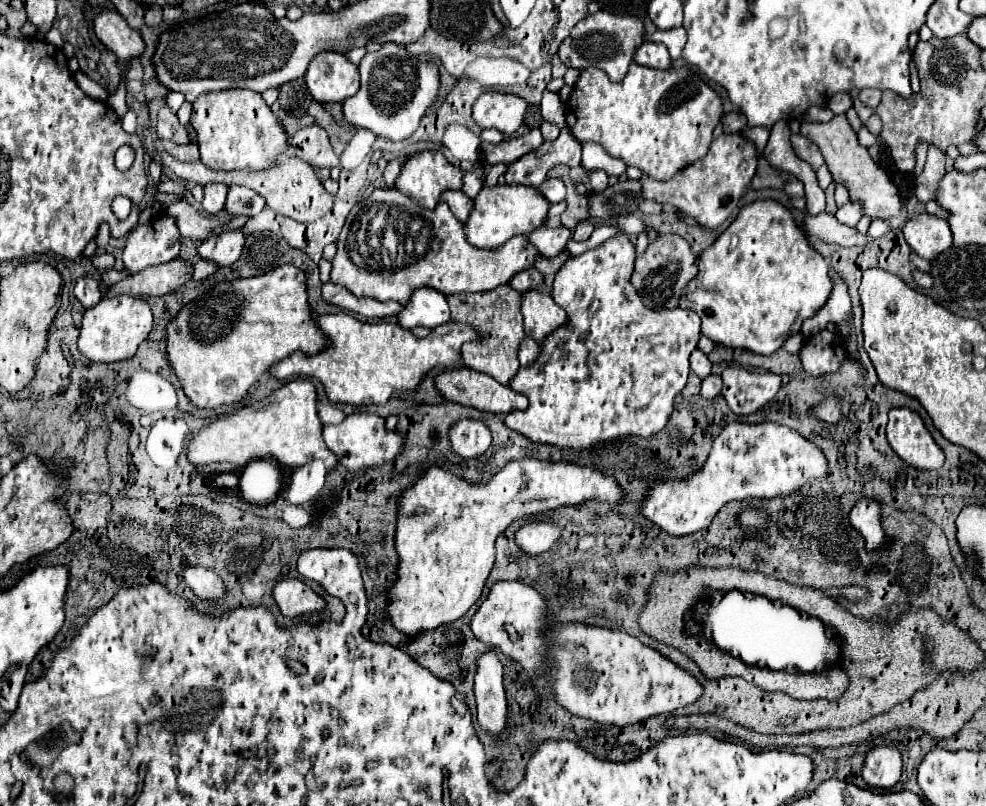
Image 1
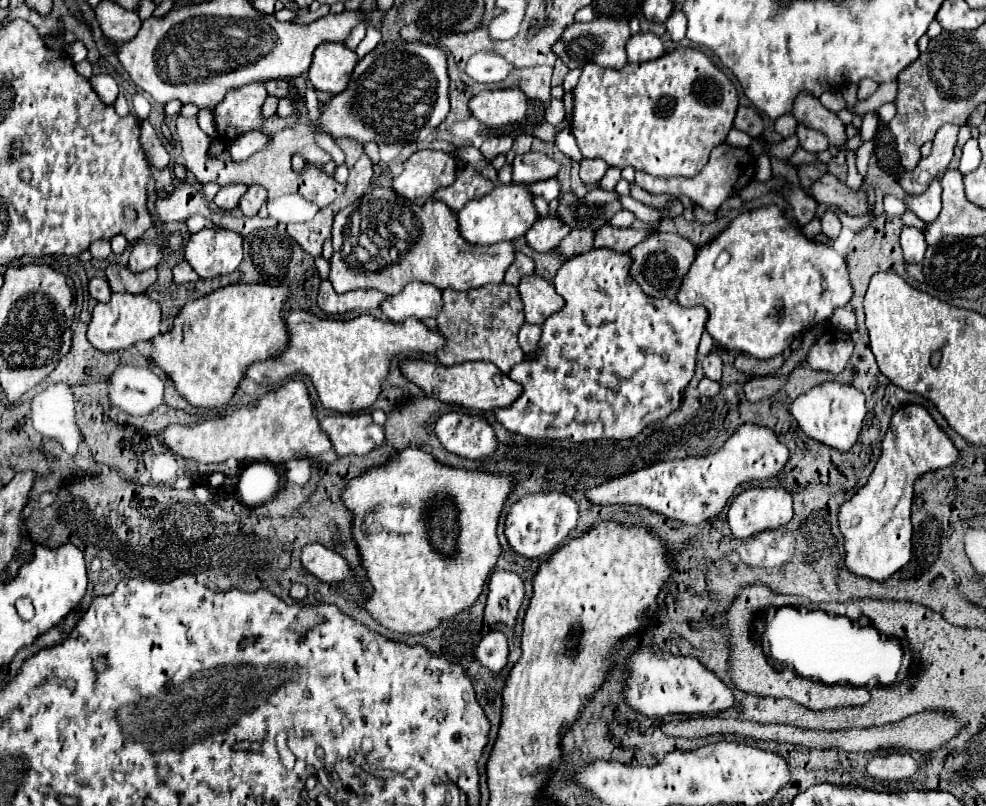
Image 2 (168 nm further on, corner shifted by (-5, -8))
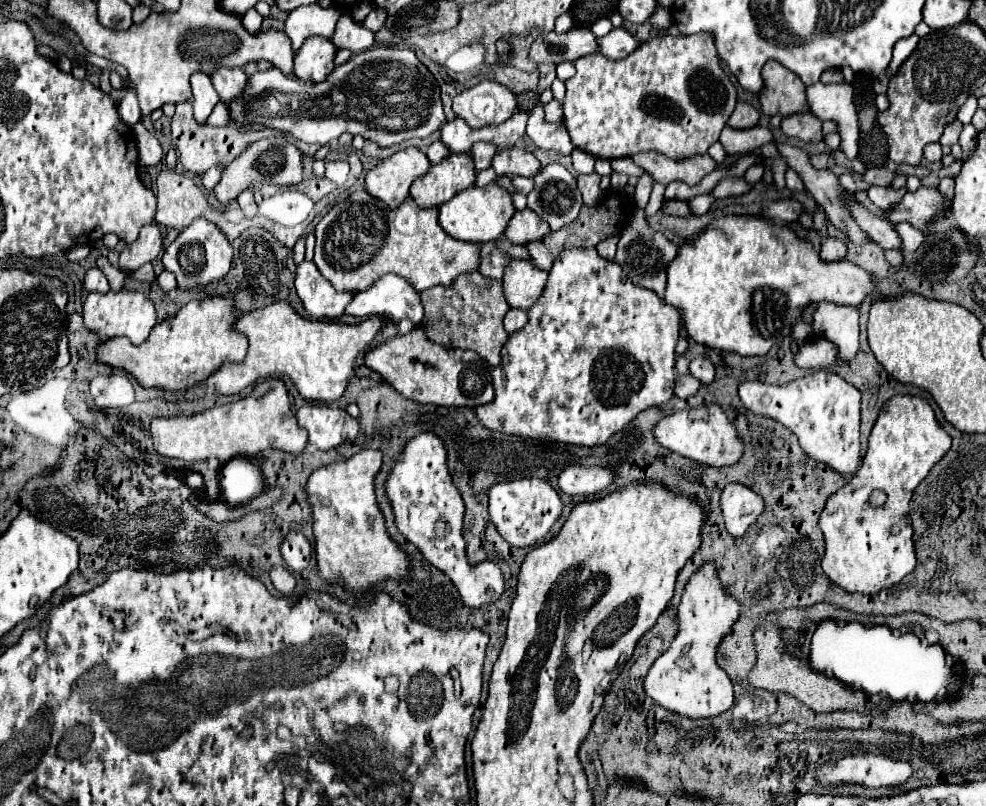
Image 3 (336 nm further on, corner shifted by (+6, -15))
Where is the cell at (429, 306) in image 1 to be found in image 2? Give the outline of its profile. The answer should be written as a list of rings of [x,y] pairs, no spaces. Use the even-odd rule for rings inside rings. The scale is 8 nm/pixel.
[[[424,282],[406,284],[396,296],[386,296],[380,310],[394,322],[404,322],[406,318],[434,318],[442,310],[442,292]]]

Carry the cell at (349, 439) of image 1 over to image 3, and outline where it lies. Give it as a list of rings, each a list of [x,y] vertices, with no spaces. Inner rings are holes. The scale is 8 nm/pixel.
[[[303,405],[297,411],[299,425],[309,433],[309,443],[321,451],[353,443],[359,433],[359,421],[347,411],[329,405]]]

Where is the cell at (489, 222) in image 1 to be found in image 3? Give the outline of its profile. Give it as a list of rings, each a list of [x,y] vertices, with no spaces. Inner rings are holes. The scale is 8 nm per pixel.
[[[489,183],[487,187],[465,189],[449,203],[443,203],[443,207],[439,207],[439,221],[443,231],[449,233],[453,239],[467,241],[467,243],[497,241],[505,233],[505,227],[513,215],[515,215],[515,205],[511,195],[493,183]]]

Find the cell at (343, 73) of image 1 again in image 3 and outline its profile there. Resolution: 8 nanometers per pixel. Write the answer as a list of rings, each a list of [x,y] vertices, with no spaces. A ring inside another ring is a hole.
[[[311,37],[295,55],[293,73],[305,83],[321,83],[335,69],[337,47],[323,37]]]

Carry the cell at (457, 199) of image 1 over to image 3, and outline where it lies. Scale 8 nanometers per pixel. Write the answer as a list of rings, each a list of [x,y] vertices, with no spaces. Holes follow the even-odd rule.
[[[453,153],[453,157],[433,165],[425,179],[413,183],[411,197],[421,209],[441,207],[463,189],[473,187],[475,175],[477,171],[471,153]]]

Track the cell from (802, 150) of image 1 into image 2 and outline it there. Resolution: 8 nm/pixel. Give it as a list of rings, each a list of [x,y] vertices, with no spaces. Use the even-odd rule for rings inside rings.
[[[798,124],[796,136],[800,140],[800,146],[808,152],[820,152],[828,148],[828,138],[822,136],[822,132],[816,132],[812,128],[806,128],[804,124]]]

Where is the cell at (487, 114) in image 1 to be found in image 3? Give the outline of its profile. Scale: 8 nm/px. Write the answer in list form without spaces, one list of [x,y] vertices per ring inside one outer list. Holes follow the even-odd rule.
[[[481,81],[453,99],[455,115],[465,119],[473,129],[501,125],[515,113],[515,109],[515,95],[493,81]]]

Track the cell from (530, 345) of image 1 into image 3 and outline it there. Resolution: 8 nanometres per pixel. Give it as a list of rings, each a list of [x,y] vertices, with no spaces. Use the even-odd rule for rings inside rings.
[[[511,309],[507,315],[505,315],[505,331],[509,335],[521,331],[527,323],[527,313],[525,311],[517,311],[517,309]]]

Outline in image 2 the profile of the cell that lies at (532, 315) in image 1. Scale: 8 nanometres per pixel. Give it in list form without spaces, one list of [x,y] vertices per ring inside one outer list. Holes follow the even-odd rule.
[[[536,272],[520,280],[518,292],[524,302],[526,320],[530,324],[542,324],[552,312],[558,312],[564,306],[564,300],[556,294],[554,284]]]

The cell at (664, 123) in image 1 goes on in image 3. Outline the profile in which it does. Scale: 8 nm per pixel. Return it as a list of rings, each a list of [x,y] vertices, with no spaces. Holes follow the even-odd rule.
[[[711,35],[653,37],[641,43],[635,55],[621,61],[611,61],[597,53],[577,59],[575,69],[577,73],[565,83],[567,93],[563,103],[563,123],[575,149],[597,159],[613,161],[633,157],[643,151],[655,151],[675,161],[705,155],[707,149],[719,141],[719,133],[737,103],[735,85],[719,67],[719,57]]]

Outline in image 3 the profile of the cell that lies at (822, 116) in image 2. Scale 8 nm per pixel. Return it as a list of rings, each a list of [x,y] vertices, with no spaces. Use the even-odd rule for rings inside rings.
[[[769,61],[763,67],[763,73],[765,73],[765,91],[761,93],[759,101],[761,101],[761,107],[763,107],[765,115],[773,117],[773,115],[779,113],[781,117],[789,117],[789,115],[795,115],[795,113],[807,113],[809,111],[809,103],[807,103],[807,95],[805,95],[805,85],[801,83],[801,79],[797,75],[793,75],[789,69],[781,67],[775,61]]]

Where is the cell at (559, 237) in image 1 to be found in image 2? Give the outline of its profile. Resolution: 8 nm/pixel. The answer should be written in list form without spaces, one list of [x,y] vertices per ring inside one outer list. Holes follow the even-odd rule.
[[[540,216],[536,224],[524,234],[528,246],[532,246],[536,252],[550,252],[554,250],[560,240],[570,232],[570,226],[564,224],[560,218],[554,216]]]

